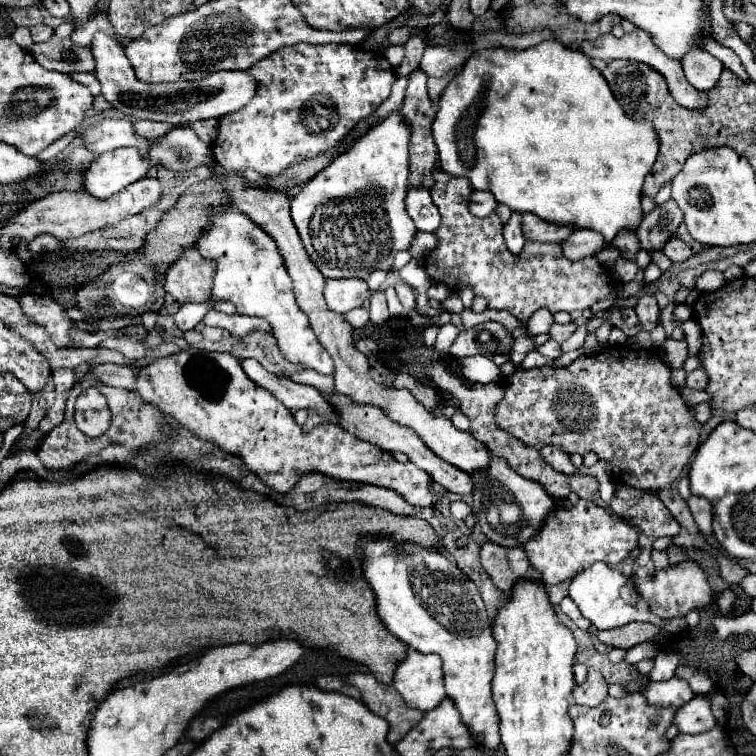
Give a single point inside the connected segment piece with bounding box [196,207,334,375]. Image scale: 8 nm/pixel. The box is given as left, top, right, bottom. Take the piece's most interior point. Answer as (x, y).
(250, 272)

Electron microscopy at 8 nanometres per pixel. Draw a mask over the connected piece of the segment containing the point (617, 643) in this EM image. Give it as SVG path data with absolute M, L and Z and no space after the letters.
M628 623L624 627L616 627L610 631L598 631L596 637L598 641L610 645L610 647L620 647L620 649L630 649L638 643L652 641L660 633L660 627L650 625L650 623Z

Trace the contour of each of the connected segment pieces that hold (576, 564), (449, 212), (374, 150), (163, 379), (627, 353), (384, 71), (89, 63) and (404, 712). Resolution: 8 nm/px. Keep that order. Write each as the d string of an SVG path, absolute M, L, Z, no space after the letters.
M580 499L572 509L558 509L548 515L546 525L540 529L538 537L524 545L524 551L534 569L542 573L546 585L556 585L566 581L566 577L576 577L580 571L588 569L594 561L604 561L612 567L612 561L622 561L638 545L638 531L630 527L624 519L614 517L606 509L592 501Z
M434 173L434 177L436 185L430 189L430 195L442 215L442 223L436 231L440 243L426 263L426 273L434 281L458 291L472 287L476 295L488 299L490 309L506 309L520 323L526 323L532 313L542 307L552 313L566 311L572 319L580 319L584 309L612 297L614 289L610 285L610 275L604 273L604 267L596 259L568 261L558 243L536 241L526 241L524 251L512 255L504 245L498 215L492 213L486 219L480 219L468 211L468 197L472 193L470 181L446 173Z
M392 111L384 121L356 139L346 153L336 157L336 161L304 183L298 193L294 193L290 201L294 225L302 237L308 257L326 279L366 279L366 275L372 271L390 271L394 255L410 247L418 229L404 207L408 179L408 141L410 125L402 119L400 111Z
M188 347L174 355L162 357L146 365L138 377L138 393L144 397L146 403L156 405L160 411L174 417L182 427L186 427L190 433L194 433L198 439L210 441L224 453L240 457L250 473L256 473L270 489L276 493L288 493L294 483L304 473L322 473L336 481L354 481L354 483L368 483L368 485L380 485L386 489L392 489L394 493L400 493L410 505L416 507L434 507L442 497L432 493L430 485L432 479L426 471L412 463L398 463L390 457L388 451L370 445L366 441L358 441L348 431L340 429L332 423L322 423L312 429L312 433L306 433L296 421L290 409L286 409L276 397L272 397L270 391L254 385L254 381L248 379L248 375L242 371L240 359L236 359L230 353L210 353L204 349Z
M622 345L622 347L604 347L598 353L582 355L576 361L572 361L570 365L566 365L566 367L534 367L534 369L514 371L504 381L504 397L496 405L496 417L494 419L496 419L496 425L500 429L512 433L516 439L524 441L524 445L534 447L534 449L542 449L544 445L556 445L568 455L572 455L572 453L586 455L588 451L594 451L600 459L604 459L606 463L612 465L612 477L614 477L616 483L624 483L624 485L630 485L630 487L642 489L642 491L660 491L660 489L672 487L672 483L682 475L686 465L692 461L692 457L694 457L694 453L696 453L696 449L700 445L700 431L702 431L702 425L694 419L694 415L686 407L680 391L672 387L672 383L670 383L670 367L660 357L660 351L642 351L642 349L636 351L636 349L626 347L626 345Z
M308 43L274 51L258 61L251 74L262 89L244 109L220 119L214 157L228 171L254 169L260 175L278 175L294 163L334 147L358 121L372 115L388 99L396 79L392 65L380 51Z
M52 35L44 43L34 43L30 53L36 63L40 63L44 69L50 69L50 71L94 73L94 57L90 49L84 49L72 43L72 39L60 39Z
M352 673L352 675L346 675L344 681L354 685L356 689L360 689L362 701L372 713L376 713L388 721L390 731L388 731L386 739L390 745L396 745L408 733L408 729L412 729L424 717L422 711L406 707L400 693L396 693L396 689L392 689L392 685L378 683L374 679L374 675Z

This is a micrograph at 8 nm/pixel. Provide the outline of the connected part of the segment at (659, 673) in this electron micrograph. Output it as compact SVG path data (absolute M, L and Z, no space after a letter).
M660 653L660 655L654 659L654 669L652 669L652 673L650 673L650 679L652 679L652 681L672 679L678 663L680 663L680 657L678 657L676 653Z

